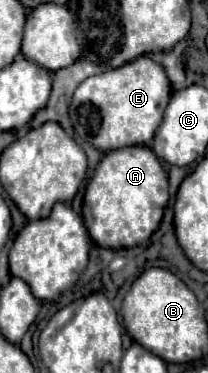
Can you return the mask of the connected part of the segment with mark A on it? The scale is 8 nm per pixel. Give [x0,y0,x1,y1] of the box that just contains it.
[82,145,168,249]

